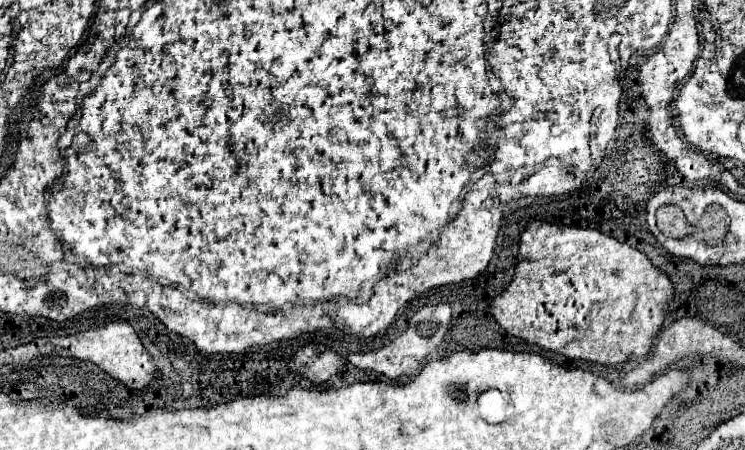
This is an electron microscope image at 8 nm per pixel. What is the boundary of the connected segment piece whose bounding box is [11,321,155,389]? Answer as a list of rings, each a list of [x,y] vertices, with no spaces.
[[[111,321],[105,327],[89,329],[83,333],[75,333],[69,337],[53,337],[53,339],[37,339],[29,345],[19,345],[17,355],[11,355],[13,361],[23,363],[31,357],[39,355],[65,355],[65,357],[77,357],[83,361],[97,363],[103,371],[107,371],[117,381],[123,381],[129,389],[143,389],[149,385],[149,381],[155,375],[155,363],[153,357],[143,347],[139,335],[133,331],[133,327],[127,321]]]

